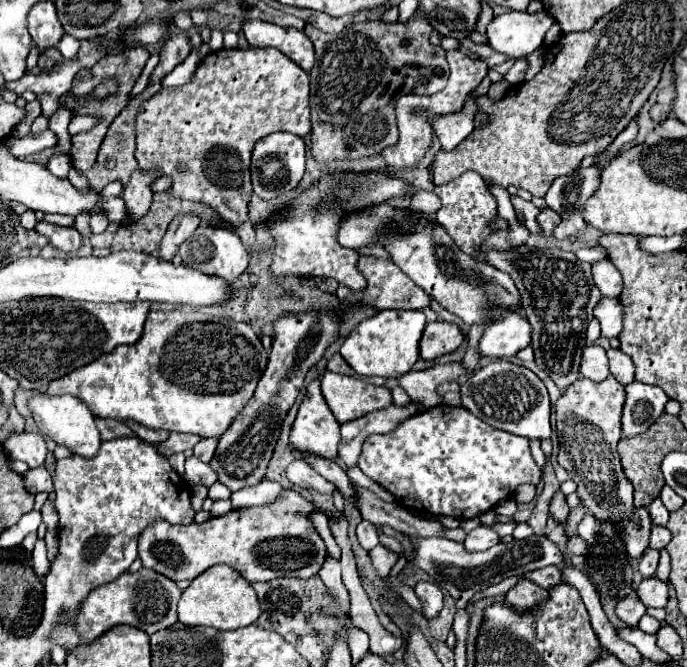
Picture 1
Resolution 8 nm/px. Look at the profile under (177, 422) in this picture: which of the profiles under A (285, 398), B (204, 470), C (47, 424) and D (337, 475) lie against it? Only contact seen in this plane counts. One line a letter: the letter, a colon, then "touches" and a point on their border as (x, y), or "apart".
A: touches (249, 399)
B: apart
C: touches (72, 397)
D: apart

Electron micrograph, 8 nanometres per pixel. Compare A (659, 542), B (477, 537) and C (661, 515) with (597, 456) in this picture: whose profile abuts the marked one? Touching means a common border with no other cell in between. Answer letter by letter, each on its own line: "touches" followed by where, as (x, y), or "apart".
A: touches (649, 536)
B: apart
C: touches (649, 516)

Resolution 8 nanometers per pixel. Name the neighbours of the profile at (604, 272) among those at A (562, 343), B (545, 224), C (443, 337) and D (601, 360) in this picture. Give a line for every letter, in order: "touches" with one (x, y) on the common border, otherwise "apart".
A: touches (595, 282)
B: apart
C: apart
D: apart

